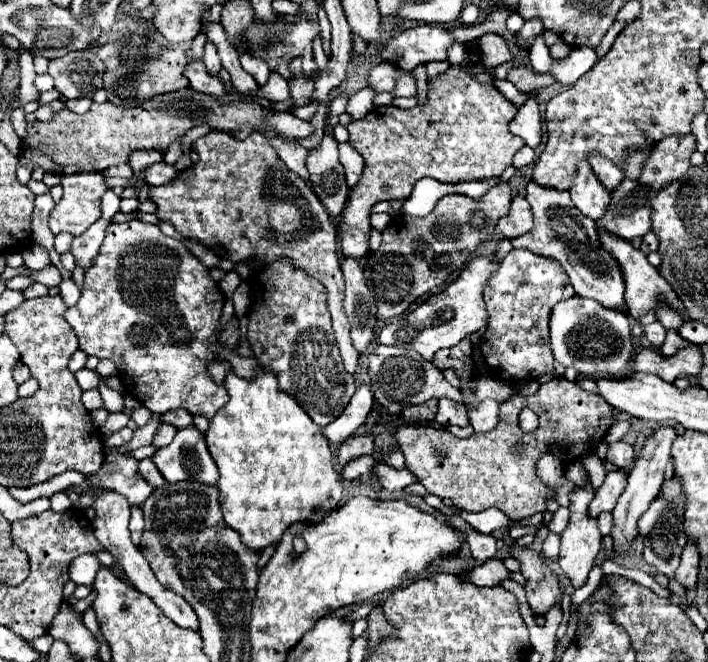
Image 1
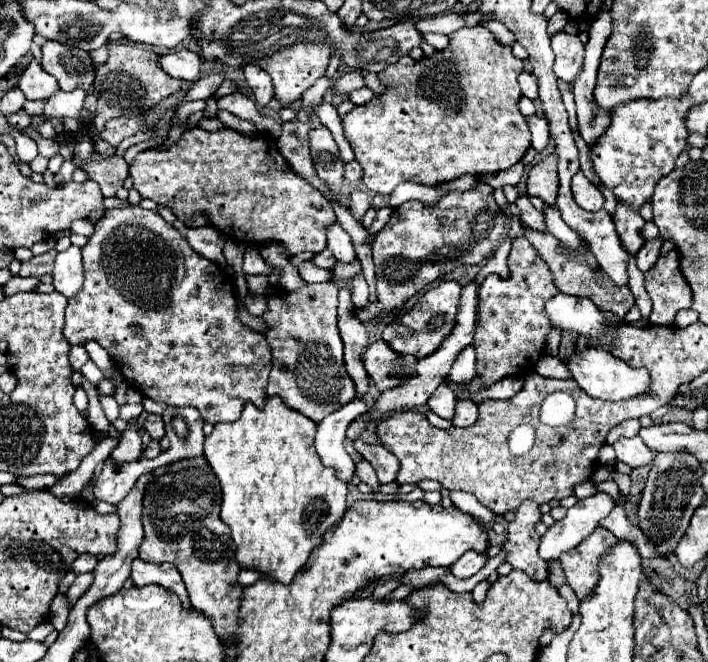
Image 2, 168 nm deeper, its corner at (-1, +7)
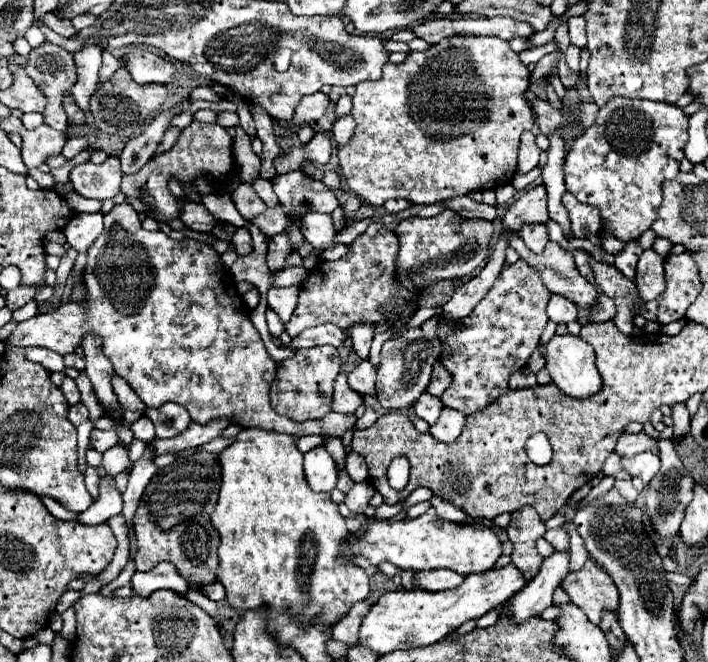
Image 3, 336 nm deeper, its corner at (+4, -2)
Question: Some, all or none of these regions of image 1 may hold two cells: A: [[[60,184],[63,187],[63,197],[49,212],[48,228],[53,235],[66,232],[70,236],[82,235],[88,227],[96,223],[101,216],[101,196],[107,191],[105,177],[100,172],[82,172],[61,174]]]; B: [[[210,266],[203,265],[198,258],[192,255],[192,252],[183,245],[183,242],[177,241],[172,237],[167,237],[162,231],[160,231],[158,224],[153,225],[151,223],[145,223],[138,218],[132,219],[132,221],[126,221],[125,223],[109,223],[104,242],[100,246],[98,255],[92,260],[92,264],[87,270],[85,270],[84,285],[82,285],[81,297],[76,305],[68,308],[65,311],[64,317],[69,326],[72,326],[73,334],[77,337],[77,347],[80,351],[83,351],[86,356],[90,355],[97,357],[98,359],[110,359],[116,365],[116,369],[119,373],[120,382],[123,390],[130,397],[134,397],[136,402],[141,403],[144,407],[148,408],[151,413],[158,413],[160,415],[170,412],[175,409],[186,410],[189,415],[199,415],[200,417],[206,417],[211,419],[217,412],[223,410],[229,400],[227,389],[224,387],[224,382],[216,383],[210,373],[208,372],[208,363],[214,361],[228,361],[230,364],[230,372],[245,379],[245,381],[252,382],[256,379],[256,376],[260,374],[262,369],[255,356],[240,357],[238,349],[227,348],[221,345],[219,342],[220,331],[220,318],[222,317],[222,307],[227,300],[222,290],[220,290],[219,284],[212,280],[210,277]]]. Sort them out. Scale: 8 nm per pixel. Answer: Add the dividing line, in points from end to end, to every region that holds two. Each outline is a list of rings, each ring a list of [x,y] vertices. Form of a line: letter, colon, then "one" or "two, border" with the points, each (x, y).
A: one
B: one

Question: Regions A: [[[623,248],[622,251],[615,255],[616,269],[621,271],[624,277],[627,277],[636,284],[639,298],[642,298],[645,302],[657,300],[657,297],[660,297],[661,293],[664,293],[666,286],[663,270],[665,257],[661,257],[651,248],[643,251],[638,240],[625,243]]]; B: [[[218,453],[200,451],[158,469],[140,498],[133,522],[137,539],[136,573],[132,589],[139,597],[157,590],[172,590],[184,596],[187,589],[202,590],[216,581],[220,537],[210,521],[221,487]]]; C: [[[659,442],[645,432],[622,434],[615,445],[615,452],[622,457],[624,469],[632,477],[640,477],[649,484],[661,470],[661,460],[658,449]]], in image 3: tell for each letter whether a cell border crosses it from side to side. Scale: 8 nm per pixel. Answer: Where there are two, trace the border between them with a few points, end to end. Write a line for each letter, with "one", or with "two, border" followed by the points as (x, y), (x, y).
A: two, border (643, 252), (639, 255), (636, 263), (634, 282)
B: two, border (136, 570), (148, 570), (163, 560), (169, 561), (189, 587)
C: two, border (658, 454), (643, 450), (630, 457), (622, 457)

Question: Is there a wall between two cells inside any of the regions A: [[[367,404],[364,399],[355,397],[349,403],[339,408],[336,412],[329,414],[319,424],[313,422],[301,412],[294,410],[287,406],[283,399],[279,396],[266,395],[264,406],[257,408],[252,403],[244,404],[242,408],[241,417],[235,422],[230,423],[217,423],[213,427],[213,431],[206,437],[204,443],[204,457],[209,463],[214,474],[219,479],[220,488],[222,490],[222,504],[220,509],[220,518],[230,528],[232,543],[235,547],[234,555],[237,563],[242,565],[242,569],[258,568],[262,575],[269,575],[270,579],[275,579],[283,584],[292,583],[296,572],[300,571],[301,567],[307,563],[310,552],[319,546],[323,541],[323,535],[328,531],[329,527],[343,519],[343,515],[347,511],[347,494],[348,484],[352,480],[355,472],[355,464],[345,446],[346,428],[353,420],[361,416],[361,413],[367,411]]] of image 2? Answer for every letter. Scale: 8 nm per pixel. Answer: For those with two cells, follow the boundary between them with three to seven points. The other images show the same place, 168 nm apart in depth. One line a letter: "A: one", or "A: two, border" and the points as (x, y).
A: two, border (318, 424), (313, 438), (316, 454), (326, 466), (331, 467), (346, 483)

